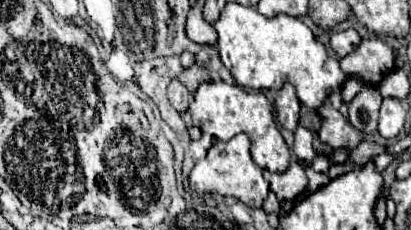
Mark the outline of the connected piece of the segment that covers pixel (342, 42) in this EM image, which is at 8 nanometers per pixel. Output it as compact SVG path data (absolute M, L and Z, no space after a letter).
M353 28L337 32L337 34L331 34L331 48L339 58L353 52L359 46L359 42L361 42L361 36Z

